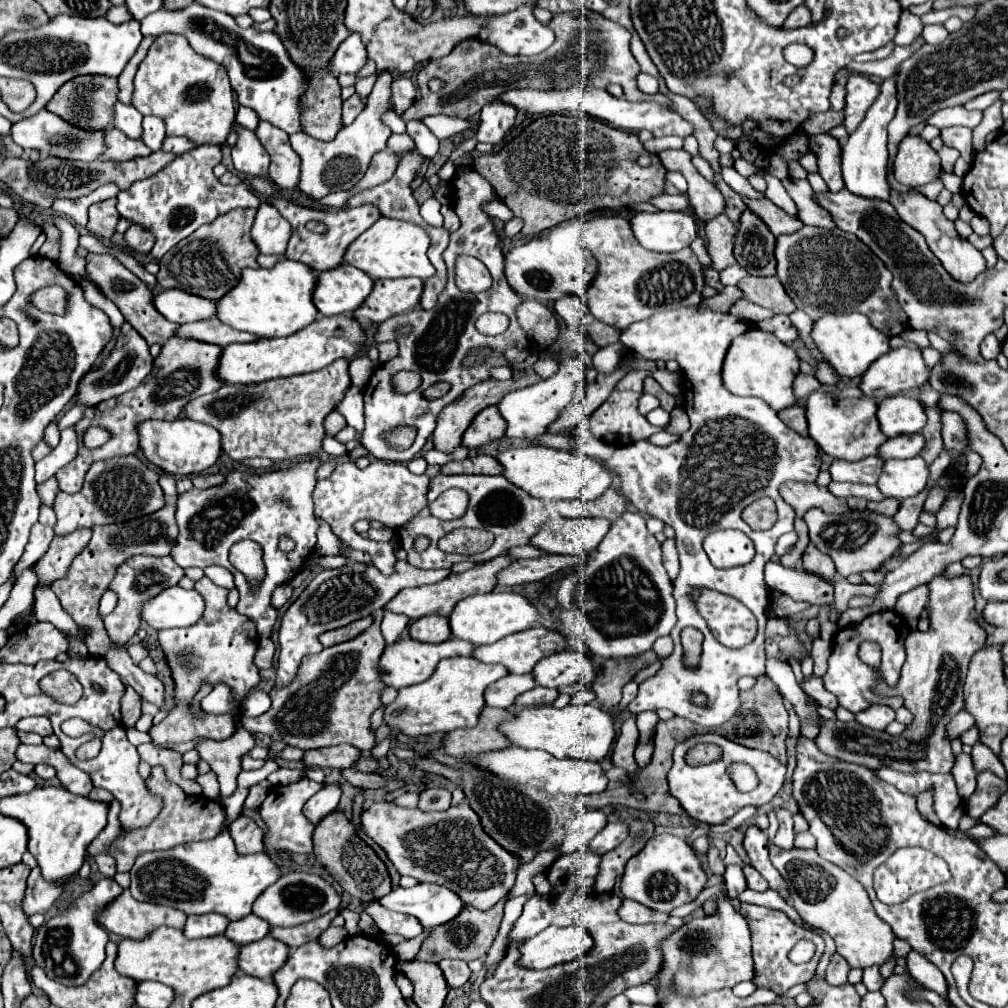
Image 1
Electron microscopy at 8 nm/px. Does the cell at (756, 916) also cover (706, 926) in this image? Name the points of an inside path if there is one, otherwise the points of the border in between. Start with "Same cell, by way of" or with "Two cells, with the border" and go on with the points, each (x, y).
Two cells, with the border (738, 911), (747, 920), (750, 929), (750, 938), (752, 941), (752, 958), (754, 961), (754, 971), (752, 979)

